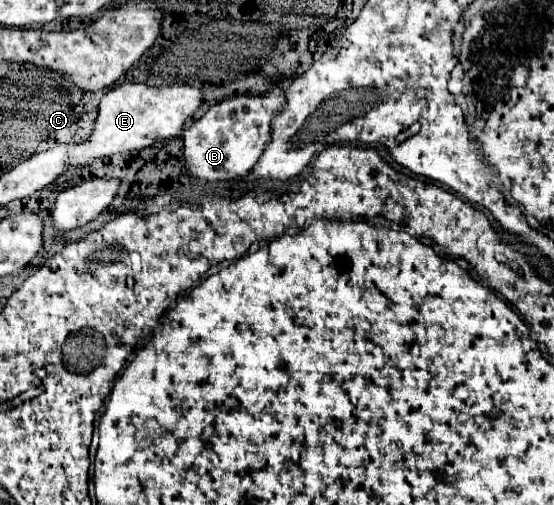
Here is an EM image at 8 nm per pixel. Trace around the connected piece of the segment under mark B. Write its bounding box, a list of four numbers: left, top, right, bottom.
[184,88,284,182]

